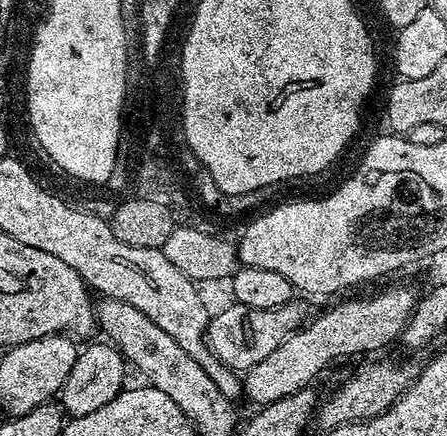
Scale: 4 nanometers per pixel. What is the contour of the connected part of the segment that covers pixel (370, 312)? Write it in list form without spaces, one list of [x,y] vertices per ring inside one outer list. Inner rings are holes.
[[[389,286],[378,294],[369,294],[366,298],[349,298],[346,302],[337,302],[330,310],[322,312],[318,318],[310,317],[300,330],[294,332],[267,360],[259,360],[243,374],[243,394],[260,408],[291,392],[312,387],[313,381],[340,358],[349,358],[352,354],[369,356],[372,350],[381,350],[384,346],[396,343],[407,320],[413,315],[415,294],[405,286]]]

